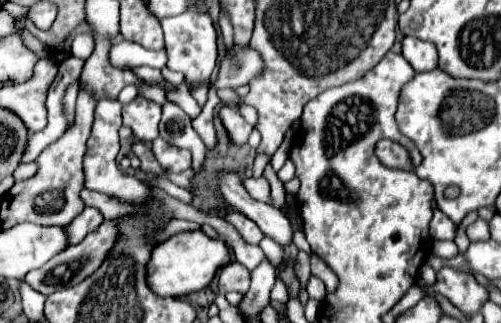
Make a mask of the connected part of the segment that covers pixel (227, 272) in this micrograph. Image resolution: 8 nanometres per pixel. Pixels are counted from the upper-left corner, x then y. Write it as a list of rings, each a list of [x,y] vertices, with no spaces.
[[[230,263],[228,267],[222,269],[220,273],[220,283],[218,289],[220,293],[228,293],[228,291],[238,291],[238,293],[246,293],[250,287],[250,271],[246,267],[240,267],[240,263]]]

